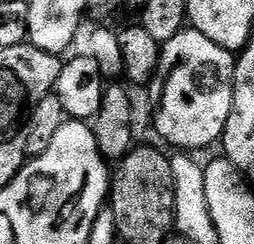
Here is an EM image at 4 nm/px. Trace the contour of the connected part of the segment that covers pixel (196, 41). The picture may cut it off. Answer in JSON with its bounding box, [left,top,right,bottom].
[150,26,236,150]

